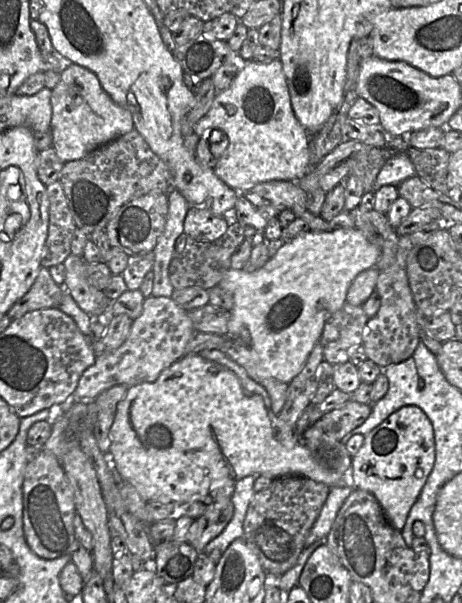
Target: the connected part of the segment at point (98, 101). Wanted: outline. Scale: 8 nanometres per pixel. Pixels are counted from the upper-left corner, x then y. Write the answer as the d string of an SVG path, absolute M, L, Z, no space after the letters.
M74 63L60 73L50 102L52 147L64 163L82 159L94 149L129 133L134 128L131 112L111 99L93 72Z

